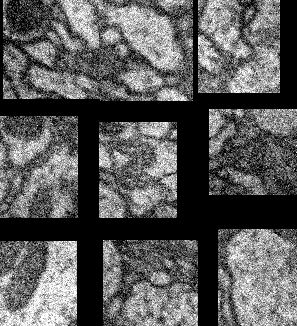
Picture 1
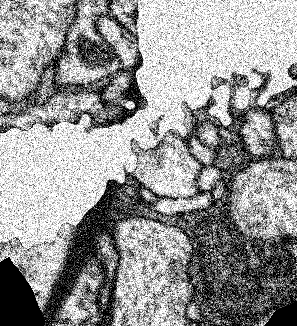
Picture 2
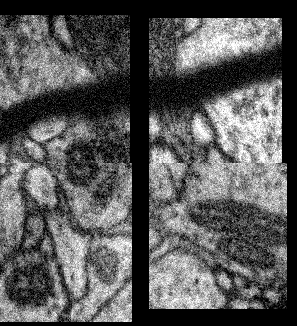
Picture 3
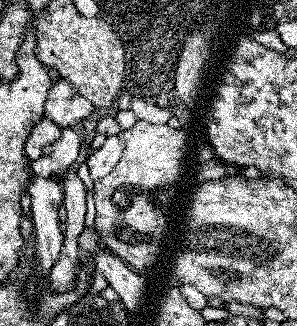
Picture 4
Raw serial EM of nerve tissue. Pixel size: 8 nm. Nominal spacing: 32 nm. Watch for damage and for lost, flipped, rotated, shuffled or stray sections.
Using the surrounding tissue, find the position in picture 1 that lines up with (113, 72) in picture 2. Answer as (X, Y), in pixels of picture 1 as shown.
(53, 127)

